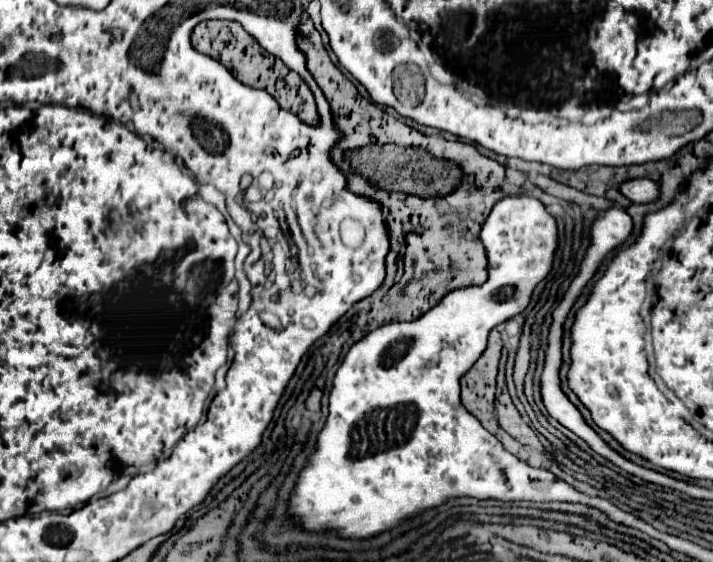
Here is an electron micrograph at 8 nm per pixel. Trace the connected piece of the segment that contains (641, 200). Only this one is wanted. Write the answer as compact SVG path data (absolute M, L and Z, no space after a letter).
M639 178L639 180L629 180L621 184L621 192L637 202L637 204L647 204L647 202L655 202L661 196L661 188L657 182L649 180L649 178Z

